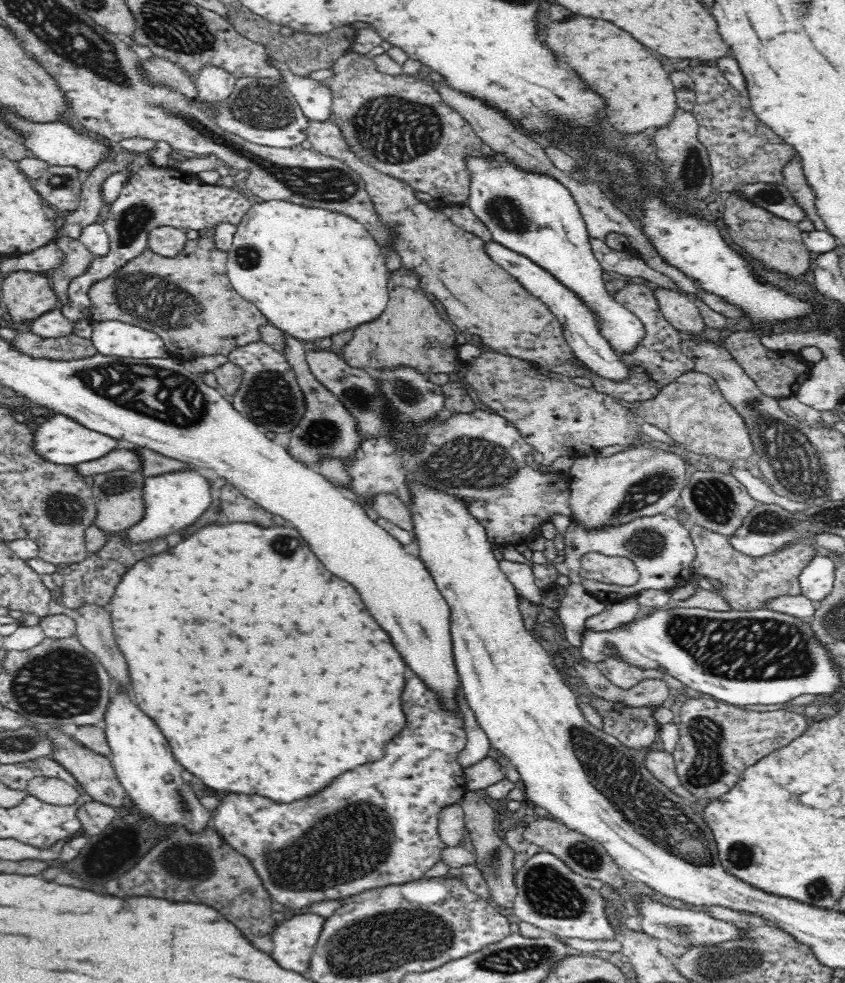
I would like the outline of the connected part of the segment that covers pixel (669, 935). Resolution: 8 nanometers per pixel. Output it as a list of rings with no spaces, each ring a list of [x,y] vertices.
[[[646,896],[640,898],[640,904],[636,908],[640,910],[640,924],[642,924],[644,932],[648,932],[650,936],[656,936],[658,940],[664,938],[676,946],[688,948],[688,946],[698,946],[698,944],[720,944],[736,934],[736,924],[720,922],[716,918],[710,918],[704,912],[670,908],[670,906],[652,902],[652,898],[646,898]]]

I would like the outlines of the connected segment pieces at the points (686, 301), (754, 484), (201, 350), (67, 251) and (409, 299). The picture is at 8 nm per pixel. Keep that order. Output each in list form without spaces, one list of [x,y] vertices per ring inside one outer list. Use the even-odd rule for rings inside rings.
[[[658,288],[654,290],[654,294],[666,320],[670,320],[672,326],[678,328],[678,332],[690,332],[690,334],[704,332],[704,320],[688,296],[668,288]]]
[[[742,466],[742,468],[734,468],[732,476],[734,476],[740,484],[744,484],[746,492],[748,492],[758,504],[778,504],[778,506],[782,506],[782,508],[786,508],[786,510],[802,510],[802,508],[806,506],[806,504],[800,504],[800,502],[792,502],[792,500],[788,500],[786,496],[778,496],[766,480],[754,478],[754,476],[750,474],[750,470],[744,470],[744,466]]]
[[[212,238],[188,240],[186,248],[174,258],[160,256],[154,250],[146,248],[140,258],[134,258],[130,264],[122,266],[122,270],[118,270],[114,278],[96,284],[90,290],[90,298],[94,300],[96,322],[122,320],[128,322],[130,326],[140,326],[148,332],[156,332],[164,340],[174,360],[192,362],[196,358],[210,358],[218,354],[230,356],[238,348],[260,344],[262,342],[260,328],[270,324],[270,320],[262,314],[262,310],[256,304],[248,302],[244,296],[236,292],[228,274],[228,254],[218,252],[214,248]]]
[[[60,238],[58,248],[64,252],[64,258],[56,270],[56,278],[48,280],[48,284],[54,288],[54,292],[60,300],[60,306],[64,306],[68,302],[68,288],[70,288],[72,280],[82,278],[90,270],[96,256],[80,240],[74,242],[68,238]]]
[[[402,266],[390,276],[390,300],[386,310],[372,322],[360,324],[354,330],[354,340],[344,346],[344,358],[354,368],[394,368],[394,366],[412,366],[424,374],[450,374],[456,370],[458,358],[458,332],[450,322],[444,322],[434,304],[424,296],[422,274]],[[418,330],[418,332],[416,332]]]

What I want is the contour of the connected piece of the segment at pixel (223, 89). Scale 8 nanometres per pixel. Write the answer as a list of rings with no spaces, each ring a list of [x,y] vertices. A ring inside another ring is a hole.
[[[210,62],[202,64],[196,74],[196,84],[200,88],[200,94],[208,100],[228,96],[236,88],[236,82],[238,78],[230,70]]]

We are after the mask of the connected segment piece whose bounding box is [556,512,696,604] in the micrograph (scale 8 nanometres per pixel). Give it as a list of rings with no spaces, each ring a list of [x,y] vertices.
[[[662,512],[662,514],[654,514],[654,516],[638,516],[630,522],[616,522],[616,524],[602,524],[602,526],[586,526],[584,522],[570,522],[568,528],[564,530],[564,546],[568,546],[568,550],[564,550],[564,560],[556,564],[556,570],[564,576],[568,576],[574,584],[582,584],[584,588],[588,586],[588,582],[582,578],[580,574],[580,564],[582,564],[582,556],[596,552],[596,554],[604,554],[604,556],[622,556],[632,560],[632,564],[636,566],[640,578],[636,586],[630,588],[622,588],[622,590],[594,590],[592,596],[598,598],[604,604],[616,604],[622,602],[626,598],[634,598],[636,594],[640,594],[642,590],[676,590],[676,588],[684,588],[690,584],[690,578],[694,574],[694,558],[696,558],[696,544],[694,538],[690,534],[690,528],[684,526],[674,512]]]

